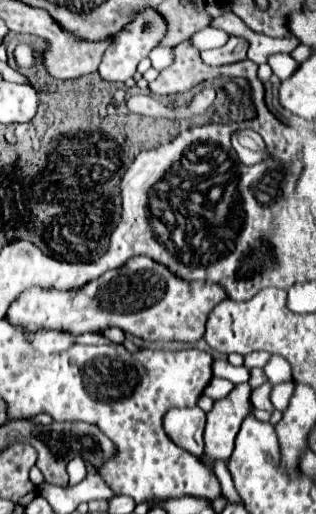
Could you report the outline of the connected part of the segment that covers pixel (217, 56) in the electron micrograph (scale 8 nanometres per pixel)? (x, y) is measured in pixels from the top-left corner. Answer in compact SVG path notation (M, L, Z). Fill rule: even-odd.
M231 36L225 46L201 52L201 58L209 66L223 66L223 64L233 64L233 62L245 60L247 58L247 42L239 36Z

